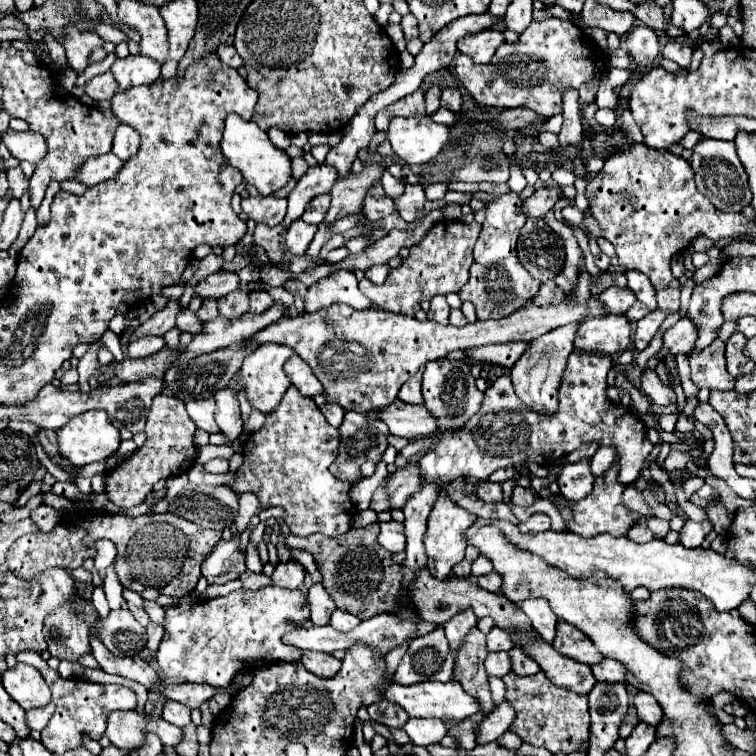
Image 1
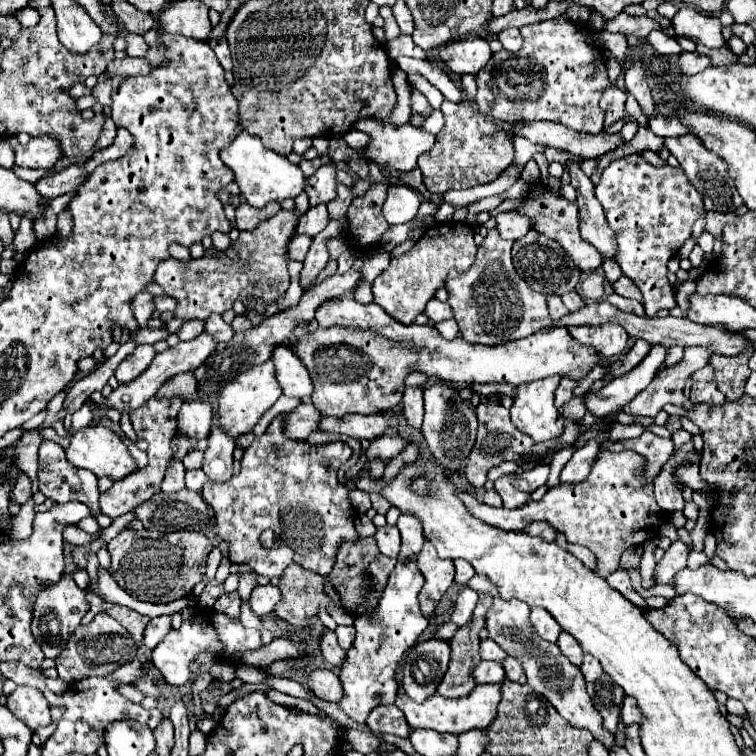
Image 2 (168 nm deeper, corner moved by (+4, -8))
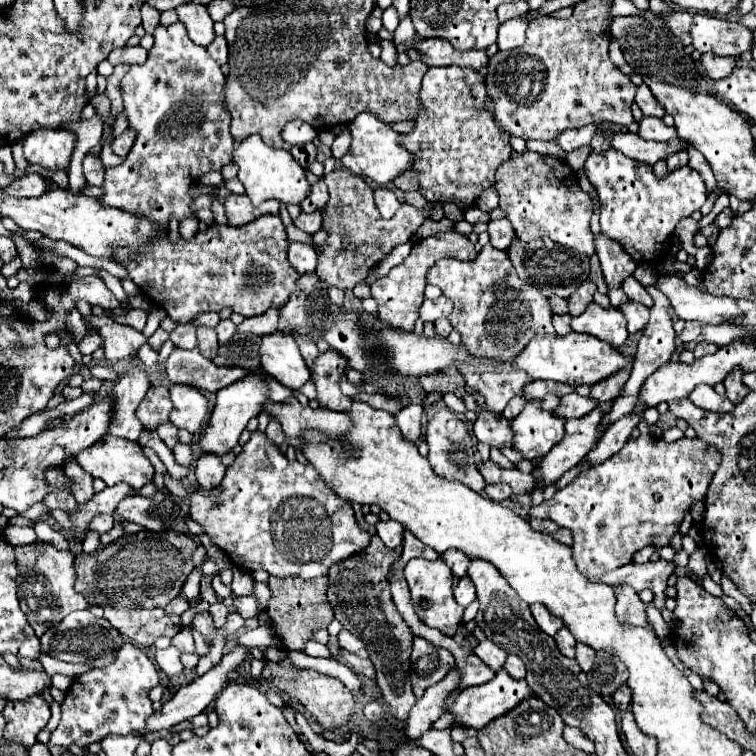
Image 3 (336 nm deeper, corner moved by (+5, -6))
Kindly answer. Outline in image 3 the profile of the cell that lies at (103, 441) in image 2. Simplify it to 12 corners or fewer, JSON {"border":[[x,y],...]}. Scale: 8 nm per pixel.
{"border":[[104,435],[80,453],[80,467],[106,485],[134,491],[154,467],[134,441]]}

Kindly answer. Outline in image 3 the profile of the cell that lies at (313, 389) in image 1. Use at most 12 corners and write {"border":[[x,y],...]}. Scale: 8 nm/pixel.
{"border":[[262,335],[262,369],[298,391],[310,371],[292,335]]}

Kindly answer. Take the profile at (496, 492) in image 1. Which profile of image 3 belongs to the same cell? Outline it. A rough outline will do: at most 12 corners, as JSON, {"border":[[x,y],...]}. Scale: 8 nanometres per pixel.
{"border":[[506,483],[486,485],[492,501],[506,501],[512,489]]}

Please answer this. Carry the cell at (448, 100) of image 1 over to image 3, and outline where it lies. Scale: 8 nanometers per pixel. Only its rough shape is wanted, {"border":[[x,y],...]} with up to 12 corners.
{"border":[[430,67],[398,143],[428,201],[474,203],[512,153],[472,67]]}

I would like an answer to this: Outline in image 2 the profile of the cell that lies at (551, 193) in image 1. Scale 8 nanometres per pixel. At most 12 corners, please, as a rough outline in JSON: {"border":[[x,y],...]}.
{"border":[[517,211],[497,215],[501,237],[515,241],[533,229]]}

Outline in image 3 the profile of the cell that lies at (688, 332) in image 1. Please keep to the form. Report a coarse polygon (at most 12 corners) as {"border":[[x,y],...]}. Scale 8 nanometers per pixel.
{"border":[[578,393],[560,397],[552,413],[562,419],[588,415],[598,403]]}

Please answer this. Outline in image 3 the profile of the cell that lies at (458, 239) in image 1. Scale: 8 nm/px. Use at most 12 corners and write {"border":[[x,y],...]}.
{"border":[[456,231],[426,237],[370,287],[378,319],[412,331],[428,269],[442,257],[476,259]]}

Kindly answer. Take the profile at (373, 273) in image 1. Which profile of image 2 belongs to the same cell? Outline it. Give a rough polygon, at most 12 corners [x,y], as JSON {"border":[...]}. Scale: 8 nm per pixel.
{"border":[[359,281],[353,297],[361,303],[371,303],[371,283]]}

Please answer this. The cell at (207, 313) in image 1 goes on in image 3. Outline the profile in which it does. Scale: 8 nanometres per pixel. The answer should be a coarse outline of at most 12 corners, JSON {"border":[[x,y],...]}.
{"border":[[192,323],[178,325],[170,341],[182,349],[196,347],[196,327]]}

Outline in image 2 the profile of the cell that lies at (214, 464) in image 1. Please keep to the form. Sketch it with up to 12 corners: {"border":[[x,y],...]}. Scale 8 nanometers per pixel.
{"border":[[215,425],[203,471],[211,481],[233,475],[234,440]]}

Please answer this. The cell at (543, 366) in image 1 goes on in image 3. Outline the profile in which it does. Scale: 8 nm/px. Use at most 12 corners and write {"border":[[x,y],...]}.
{"border":[[528,401],[512,421],[512,449],[542,459],[564,437],[564,419]]}

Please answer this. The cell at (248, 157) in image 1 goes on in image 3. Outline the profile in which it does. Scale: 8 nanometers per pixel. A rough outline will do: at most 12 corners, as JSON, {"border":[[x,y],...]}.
{"border":[[258,135],[234,147],[252,205],[300,203],[306,169]]}

